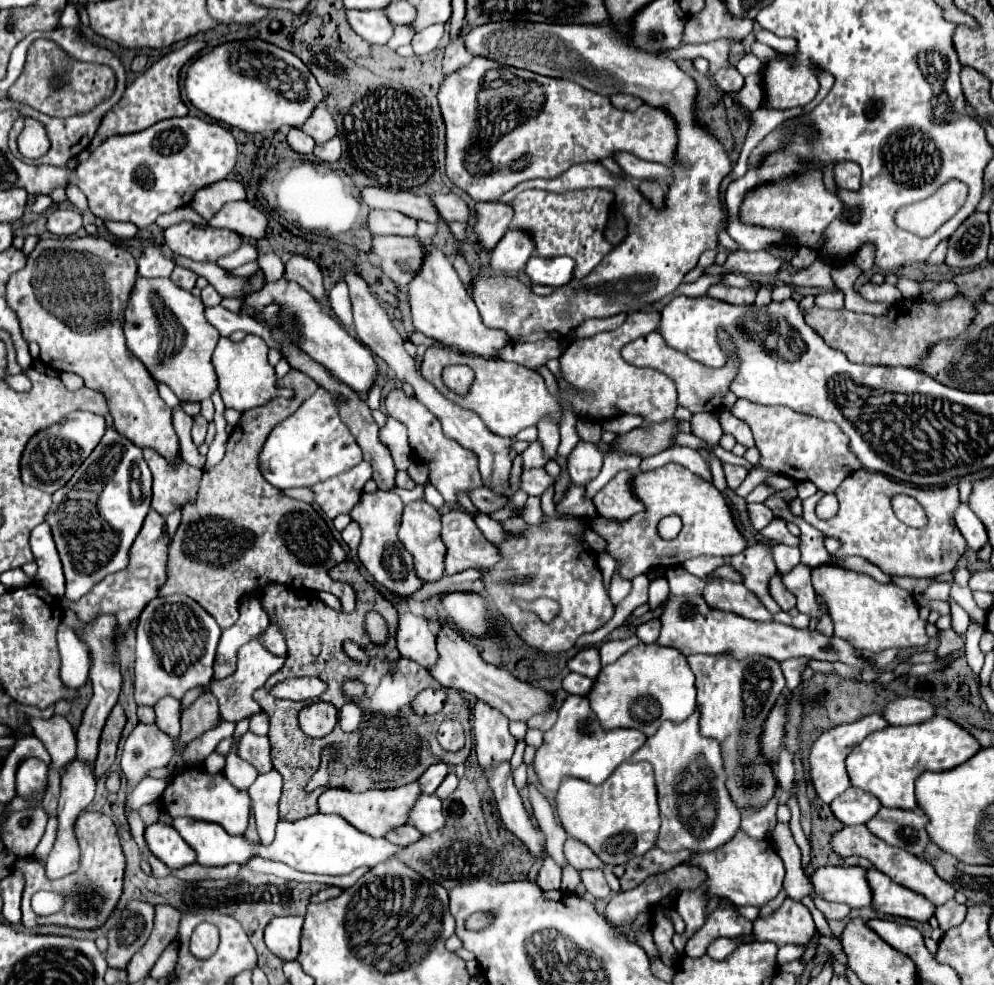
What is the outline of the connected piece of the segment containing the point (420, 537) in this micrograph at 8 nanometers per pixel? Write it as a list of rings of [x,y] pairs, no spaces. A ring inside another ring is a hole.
[[[414,500],[404,506],[398,536],[408,552],[414,556],[414,570],[424,582],[440,580],[444,574],[444,540],[440,540],[440,512],[426,500]]]

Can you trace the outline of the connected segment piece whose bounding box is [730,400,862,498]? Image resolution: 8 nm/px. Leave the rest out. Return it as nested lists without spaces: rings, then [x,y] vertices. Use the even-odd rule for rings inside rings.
[[[736,400],[730,412],[752,428],[756,448],[762,456],[756,470],[752,470],[736,490],[742,498],[754,488],[754,484],[760,484],[770,474],[784,474],[796,482],[810,480],[818,490],[832,494],[850,472],[862,468],[856,456],[848,450],[848,438],[834,422],[822,422],[818,418],[798,414],[788,406],[760,406],[748,400]]]

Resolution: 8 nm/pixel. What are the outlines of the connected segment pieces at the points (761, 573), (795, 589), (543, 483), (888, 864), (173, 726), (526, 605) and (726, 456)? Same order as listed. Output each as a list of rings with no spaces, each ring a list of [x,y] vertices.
[[[754,544],[754,546],[742,550],[740,554],[730,558],[730,566],[738,574],[744,576],[744,586],[750,592],[754,592],[772,614],[780,612],[780,606],[768,594],[768,582],[776,574],[776,566],[774,566],[768,546]]]
[[[800,562],[788,574],[782,574],[782,580],[784,580],[784,586],[798,598],[796,608],[800,612],[808,612],[812,618],[822,618],[822,610],[814,602],[814,586],[810,580],[810,572],[812,568]]]
[[[544,468],[536,470],[524,470],[522,472],[522,490],[530,496],[542,496],[542,492],[554,484],[554,478],[546,474]]]
[[[844,826],[840,832],[832,834],[830,846],[832,846],[832,852],[836,852],[838,856],[852,856],[852,854],[856,854],[856,856],[868,858],[876,866],[876,870],[880,870],[886,876],[890,876],[896,884],[904,884],[904,888],[908,888],[912,892],[920,892],[934,906],[940,906],[940,904],[952,900],[954,894],[956,894],[956,890],[950,884],[946,884],[944,880],[940,880],[936,876],[934,868],[928,862],[916,858],[914,854],[910,854],[906,850],[900,850],[896,846],[888,846],[884,840],[876,838],[874,834],[870,834],[870,830],[866,826]]]
[[[164,696],[164,700],[158,700],[158,704],[154,706],[154,714],[156,714],[156,726],[170,734],[171,738],[177,738],[180,734],[180,700],[172,698],[172,696]]]
[[[538,598],[538,600],[532,600],[532,602],[520,602],[520,608],[524,610],[532,610],[540,616],[540,620],[548,622],[552,620],[552,616],[556,616],[556,602],[550,600],[550,598]]]
[[[720,445],[714,448],[714,454],[716,454],[716,457],[720,461],[730,463],[733,465],[744,466],[748,471],[751,471],[754,467],[743,457],[738,457],[734,455],[732,452],[724,450]]]

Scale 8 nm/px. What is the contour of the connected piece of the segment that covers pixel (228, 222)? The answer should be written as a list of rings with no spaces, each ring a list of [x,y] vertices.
[[[244,200],[224,204],[224,208],[216,216],[212,216],[208,224],[218,228],[230,228],[234,232],[240,232],[240,236],[246,238],[260,240],[266,236],[266,218]]]

